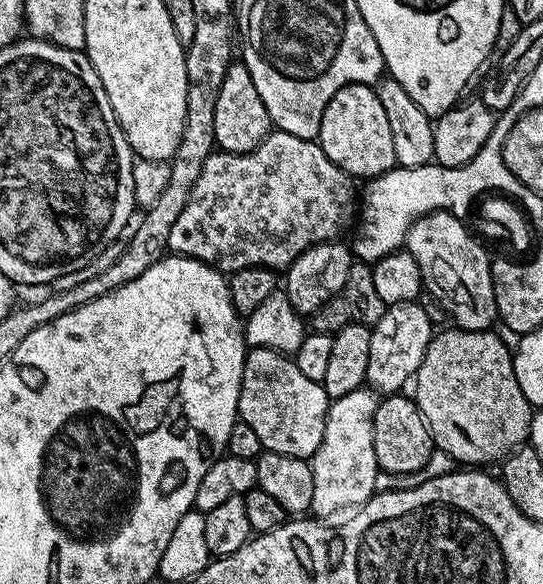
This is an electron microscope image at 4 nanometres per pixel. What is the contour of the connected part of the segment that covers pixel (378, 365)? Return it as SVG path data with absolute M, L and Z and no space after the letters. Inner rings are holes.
M404 302L398 306L390 306L385 311L383 320L379 320L376 326L372 327L373 335L371 336L371 357L367 363L366 383L378 395L388 396L404 391L405 385L410 385L411 379L416 375L417 369L423 364L423 356L429 347L429 341L432 340L435 327L428 318L428 312L424 305L417 302Z

